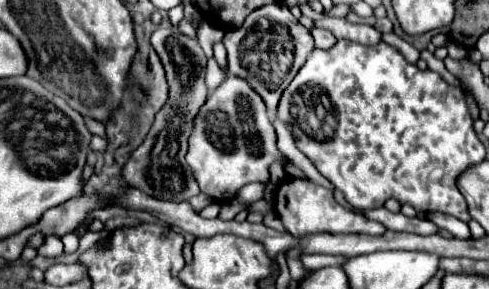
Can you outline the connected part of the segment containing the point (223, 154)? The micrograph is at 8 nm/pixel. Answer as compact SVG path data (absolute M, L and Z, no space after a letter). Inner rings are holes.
M229 76L203 104L195 116L191 138L187 138L187 164L203 194L215 202L233 200L237 190L249 182L269 182L269 166L279 158L275 130L267 118L261 96L241 78Z

